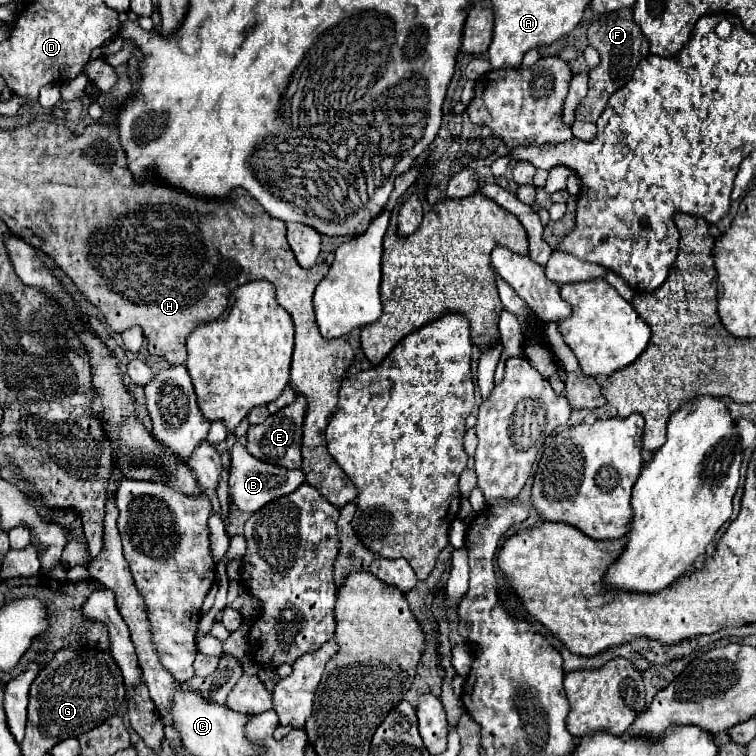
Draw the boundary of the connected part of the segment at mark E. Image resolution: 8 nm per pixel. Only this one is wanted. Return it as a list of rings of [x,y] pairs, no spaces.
[[[298,396],[294,400],[294,404],[282,408],[280,412],[276,412],[274,416],[268,416],[262,424],[258,426],[250,426],[248,434],[246,434],[246,450],[256,456],[262,462],[268,464],[276,464],[276,466],[286,466],[286,468],[300,468],[302,466],[302,456],[300,456],[300,448],[302,448],[302,420],[304,420],[304,412],[306,412],[306,400],[302,396]]]

